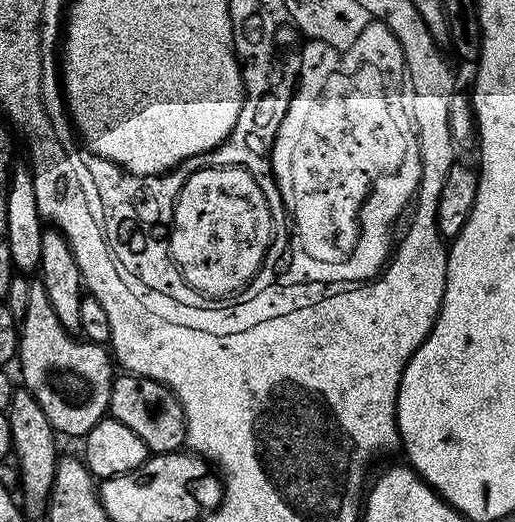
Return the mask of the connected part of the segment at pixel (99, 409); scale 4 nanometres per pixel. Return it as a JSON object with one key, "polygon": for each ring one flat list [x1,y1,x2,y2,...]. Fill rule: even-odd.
{"polygon":[[33,283,30,287,27,311,19,322,19,332,19,365,21,361,24,388,35,395,39,407,43,407,47,419,51,419,51,427,58,434,84,438,91,427,109,412,115,376,115,361,110,350,94,341,78,339,65,329,40,283]]}

